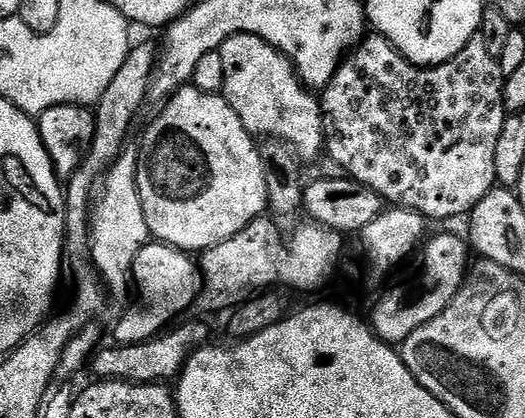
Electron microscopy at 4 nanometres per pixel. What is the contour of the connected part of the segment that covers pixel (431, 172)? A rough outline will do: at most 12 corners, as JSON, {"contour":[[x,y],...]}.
{"contour":[[381,34],[320,91],[324,149],[390,207],[497,186],[501,63],[414,66]]}

